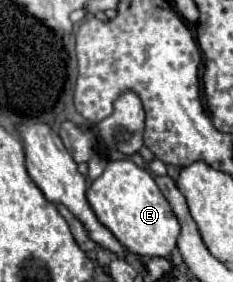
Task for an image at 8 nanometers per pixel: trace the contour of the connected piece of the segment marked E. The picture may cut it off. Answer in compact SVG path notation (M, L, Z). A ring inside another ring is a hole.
M109 161L103 175L97 177L87 189L87 201L97 219L117 237L117 241L129 253L141 257L169 257L175 249L179 221L151 173L139 169L133 161Z

